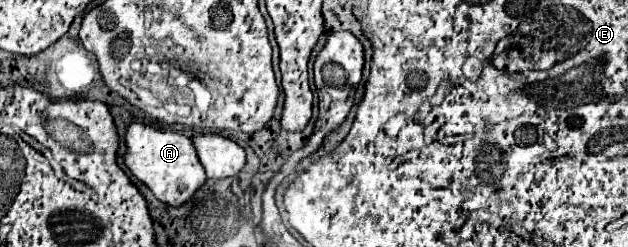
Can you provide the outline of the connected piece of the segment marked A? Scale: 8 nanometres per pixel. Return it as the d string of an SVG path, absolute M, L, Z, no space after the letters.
M130 122L126 126L124 140L124 164L142 184L152 190L158 200L170 206L180 206L184 204L184 200L190 200L196 194L196 188L200 188L200 184L204 184L204 168L200 166L196 150L192 150L192 142L188 136L176 130L156 130L142 122Z

